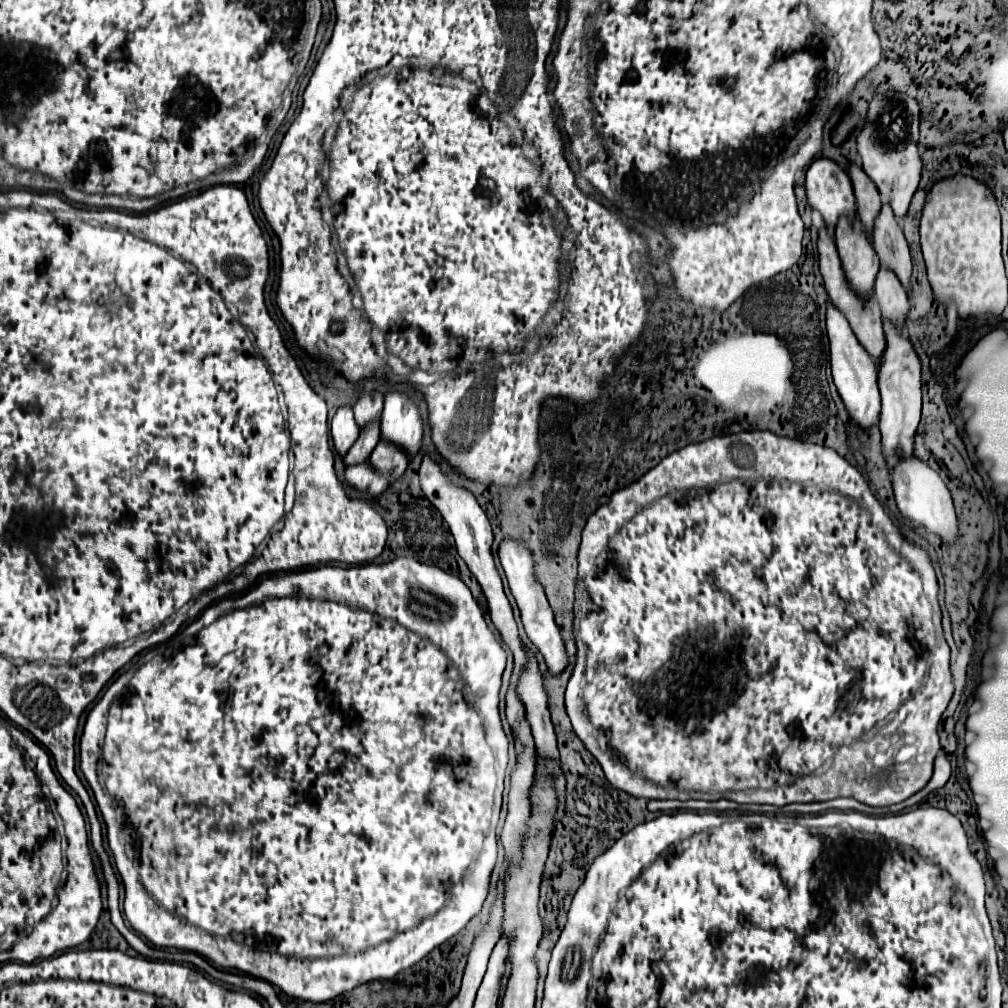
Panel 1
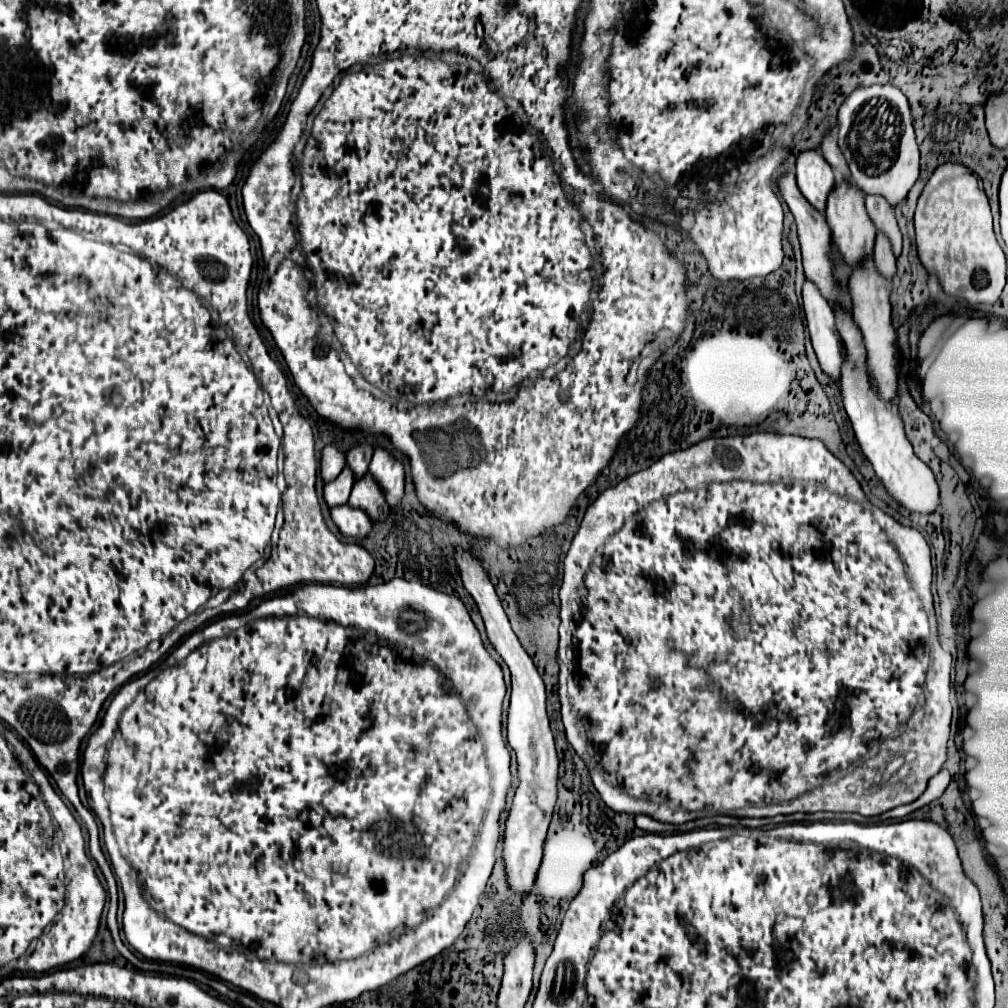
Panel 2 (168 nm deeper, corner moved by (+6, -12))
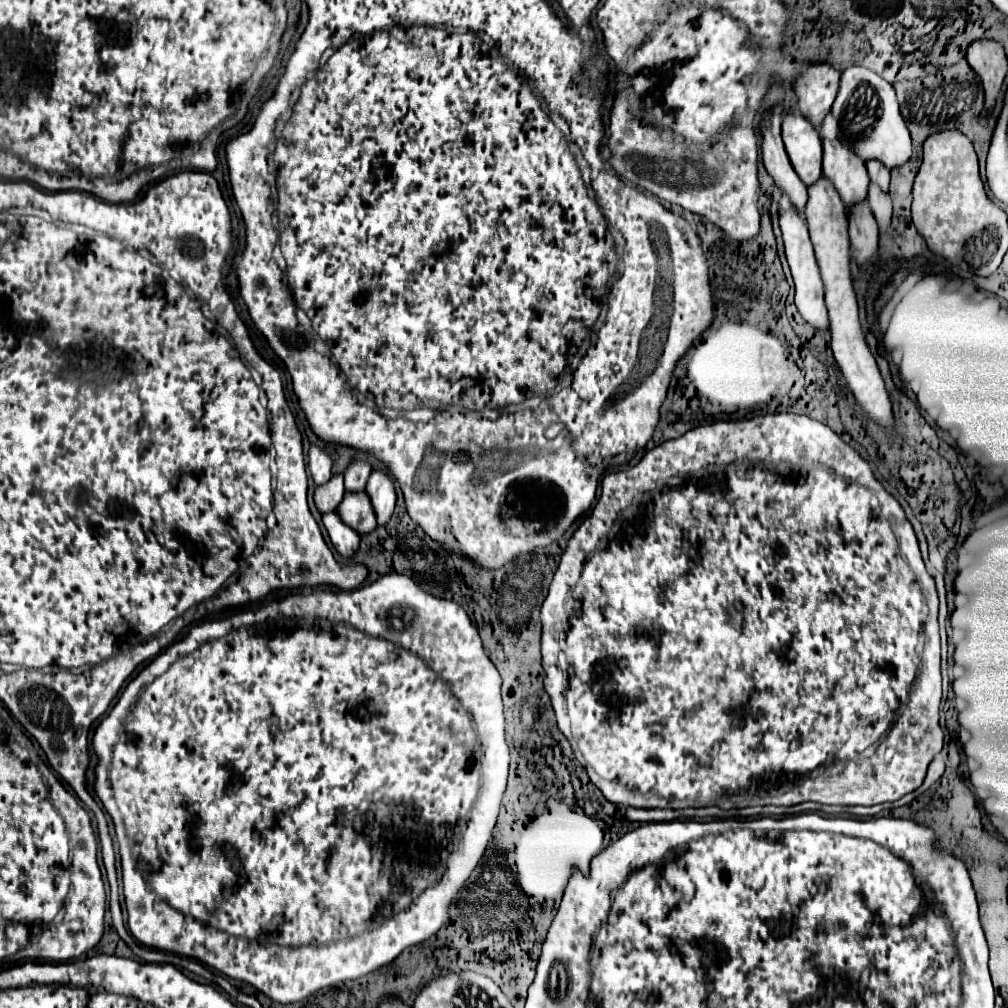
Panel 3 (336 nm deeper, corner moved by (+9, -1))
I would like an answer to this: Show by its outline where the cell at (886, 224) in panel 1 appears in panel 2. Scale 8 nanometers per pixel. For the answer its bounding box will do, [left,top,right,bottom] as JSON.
[866,194,902,256]

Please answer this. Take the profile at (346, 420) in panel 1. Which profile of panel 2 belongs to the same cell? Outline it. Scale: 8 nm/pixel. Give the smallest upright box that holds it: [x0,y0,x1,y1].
[320,444,346,482]

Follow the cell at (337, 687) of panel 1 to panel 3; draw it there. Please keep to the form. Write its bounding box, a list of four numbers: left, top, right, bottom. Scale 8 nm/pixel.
[93,573,509,1003]

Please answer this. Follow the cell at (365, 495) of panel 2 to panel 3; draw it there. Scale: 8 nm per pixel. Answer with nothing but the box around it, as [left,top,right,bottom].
[337,491,377,535]

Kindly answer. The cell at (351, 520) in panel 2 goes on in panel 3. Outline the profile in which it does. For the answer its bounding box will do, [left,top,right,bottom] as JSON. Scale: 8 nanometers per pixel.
[323,511,359,557]

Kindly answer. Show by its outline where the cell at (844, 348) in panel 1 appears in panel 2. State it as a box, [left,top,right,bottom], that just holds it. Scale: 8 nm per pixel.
[802,278,844,382]

